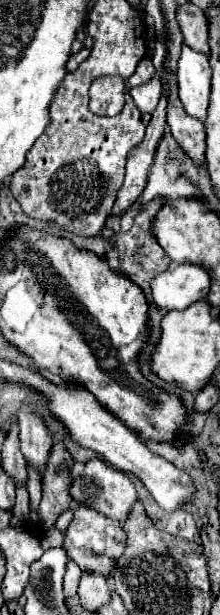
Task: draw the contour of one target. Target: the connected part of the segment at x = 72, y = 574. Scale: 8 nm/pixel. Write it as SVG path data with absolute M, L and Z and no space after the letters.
M74 563L66 565L66 575L64 575L64 595L74 597L76 595L76 587L78 587L78 579L80 579L80 567Z

